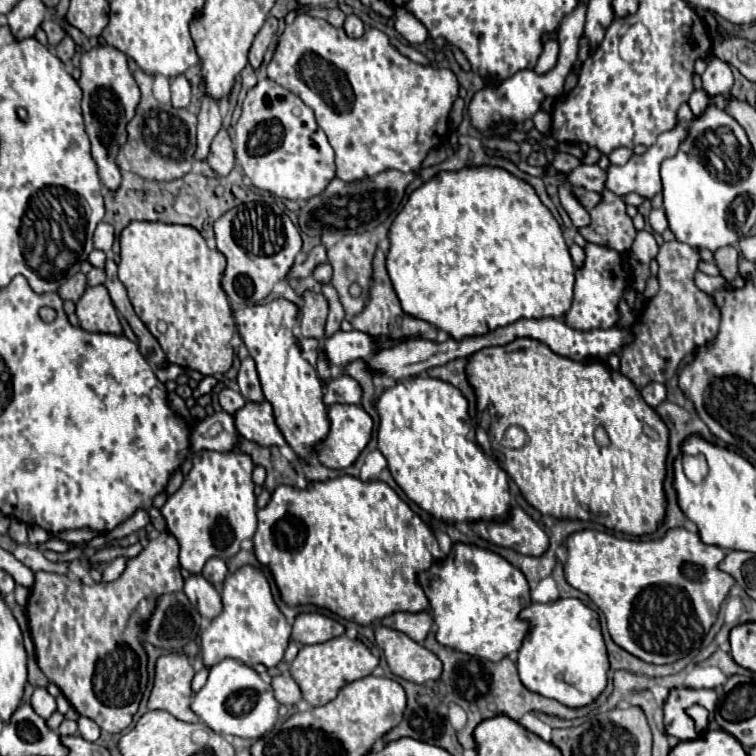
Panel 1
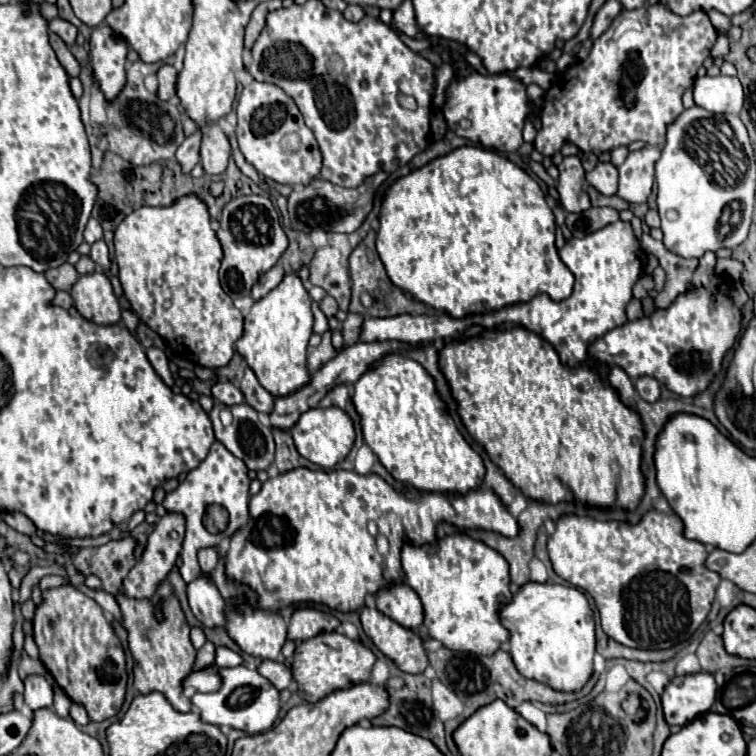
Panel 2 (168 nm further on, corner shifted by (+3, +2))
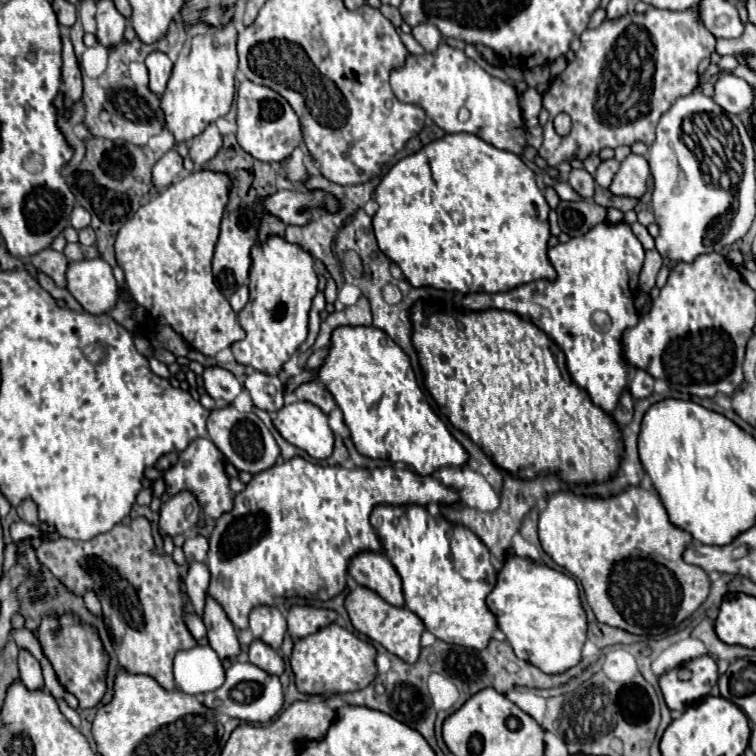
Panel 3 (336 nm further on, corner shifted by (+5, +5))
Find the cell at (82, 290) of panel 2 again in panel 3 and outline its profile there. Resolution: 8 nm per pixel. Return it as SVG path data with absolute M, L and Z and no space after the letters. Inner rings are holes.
M104 259L76 261L68 265L68 291L90 315L110 313L118 301L118 287Z

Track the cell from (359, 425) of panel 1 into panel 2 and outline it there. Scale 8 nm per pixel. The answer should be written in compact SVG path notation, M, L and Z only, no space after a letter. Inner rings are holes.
M310 408L304 414L300 414L298 422L290 428L290 434L294 438L296 450L308 458L310 462L322 466L322 468L334 468L340 460L346 458L354 444L354 426L348 414L340 408Z

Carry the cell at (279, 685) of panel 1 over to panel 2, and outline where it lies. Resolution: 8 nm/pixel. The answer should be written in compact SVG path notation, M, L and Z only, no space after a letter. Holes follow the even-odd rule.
M262 660L262 664L258 666L258 672L260 672L262 676L266 676L278 690L288 688L290 682L292 682L292 674L290 674L290 670L288 670L282 662Z

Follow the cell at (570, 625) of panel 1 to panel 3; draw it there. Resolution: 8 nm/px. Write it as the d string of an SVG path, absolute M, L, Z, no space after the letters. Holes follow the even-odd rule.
M514 555L514 557L508 557L502 571L498 573L498 583L488 595L486 603L488 603L488 609L496 615L498 627L506 635L516 657L536 665L542 673L564 673L570 667L580 663L582 647L586 641L586 613L582 609L578 585L572 577Z

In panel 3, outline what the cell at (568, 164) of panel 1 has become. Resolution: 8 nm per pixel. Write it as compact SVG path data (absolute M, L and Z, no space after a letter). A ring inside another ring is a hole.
M572 169L568 175L568 183L582 199L592 199L594 195L594 177L586 169Z

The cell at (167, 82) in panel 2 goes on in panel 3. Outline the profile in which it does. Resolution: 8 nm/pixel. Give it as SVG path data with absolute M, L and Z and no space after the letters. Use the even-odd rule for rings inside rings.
M154 51L146 59L146 67L150 73L150 91L162 97L166 91L166 83L170 79L170 73L172 73L172 61L168 59L166 53Z

